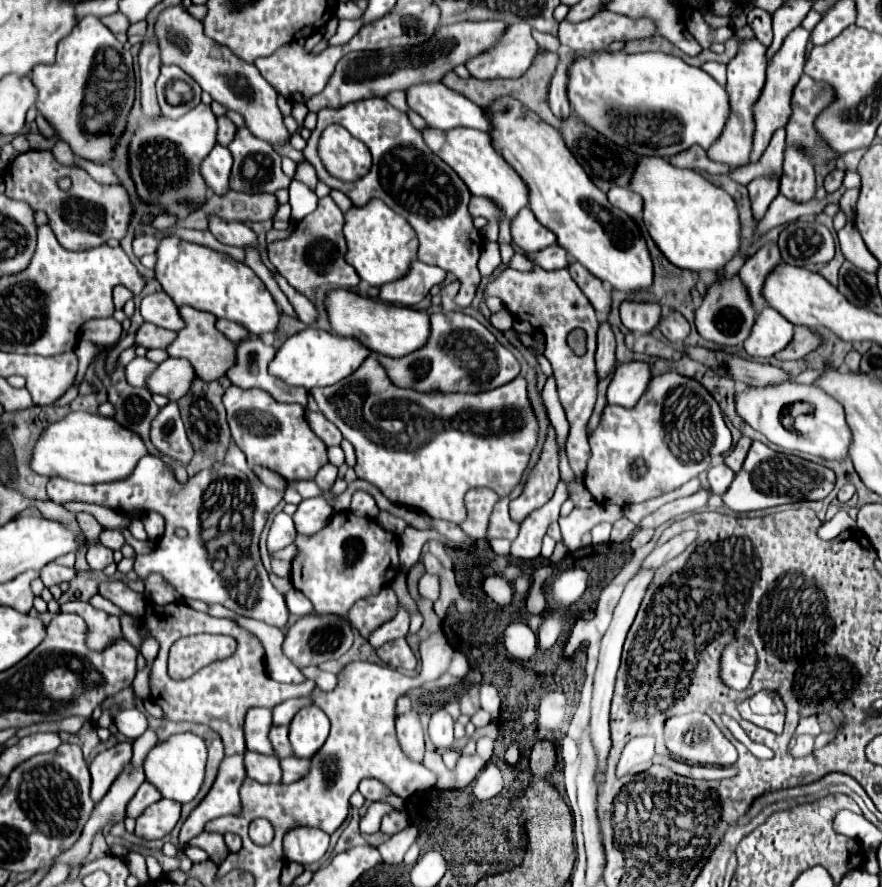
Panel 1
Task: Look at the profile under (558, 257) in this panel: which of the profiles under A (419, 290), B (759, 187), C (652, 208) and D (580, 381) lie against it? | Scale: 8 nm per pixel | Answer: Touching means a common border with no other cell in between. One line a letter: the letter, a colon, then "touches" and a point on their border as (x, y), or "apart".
A: apart
B: apart
C: apart
D: touches (549, 270)

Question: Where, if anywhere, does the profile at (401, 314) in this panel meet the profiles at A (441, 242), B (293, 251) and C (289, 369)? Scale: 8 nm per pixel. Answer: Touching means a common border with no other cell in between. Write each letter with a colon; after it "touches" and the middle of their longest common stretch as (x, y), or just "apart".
A: apart
B: touches (344, 288)
C: touches (353, 337)

